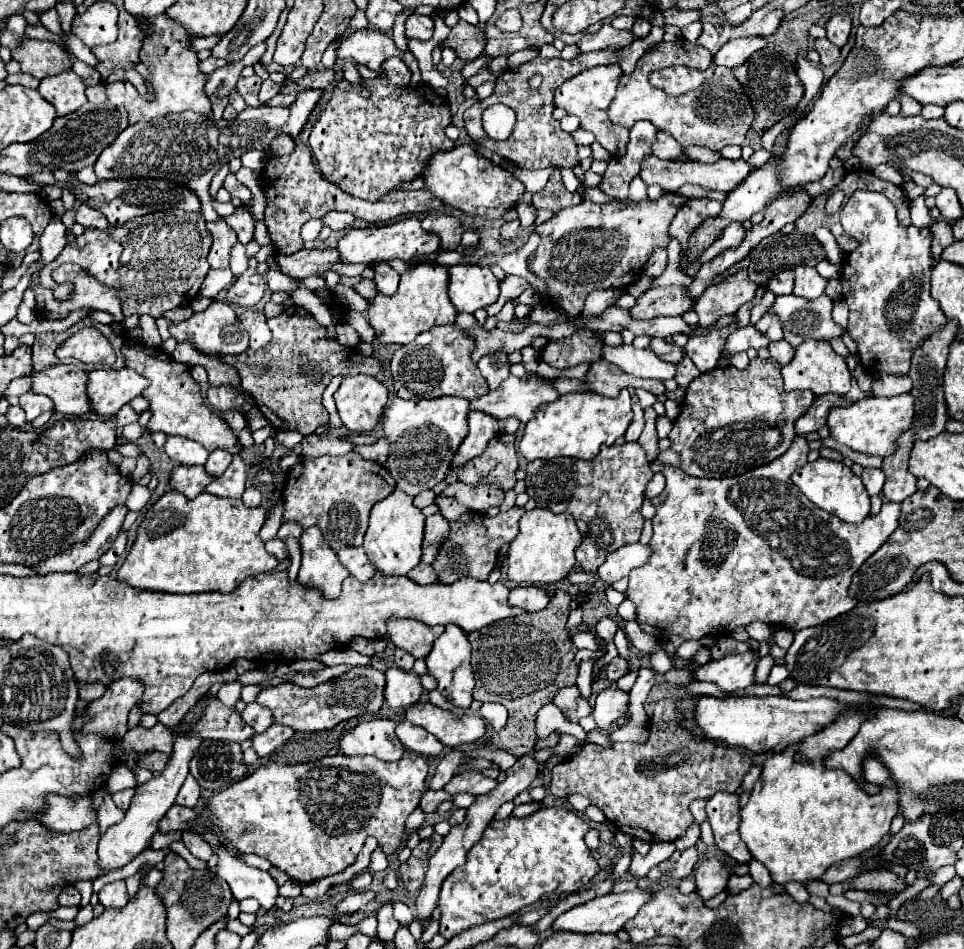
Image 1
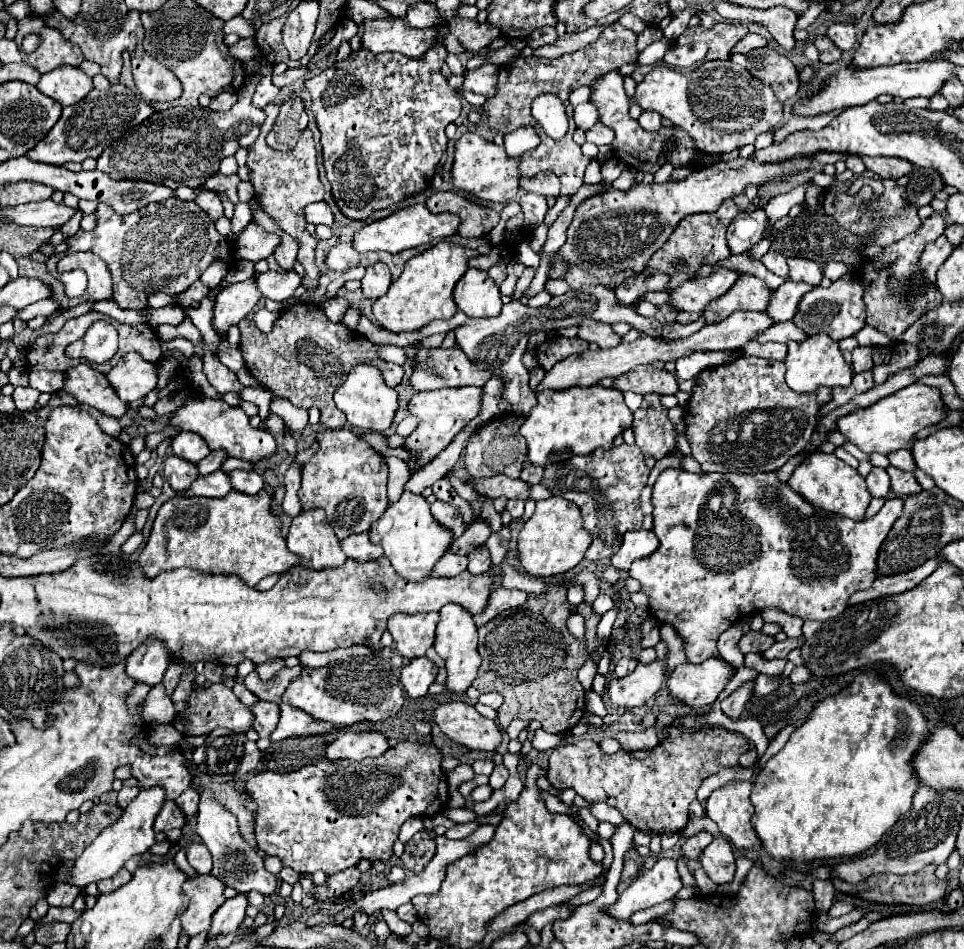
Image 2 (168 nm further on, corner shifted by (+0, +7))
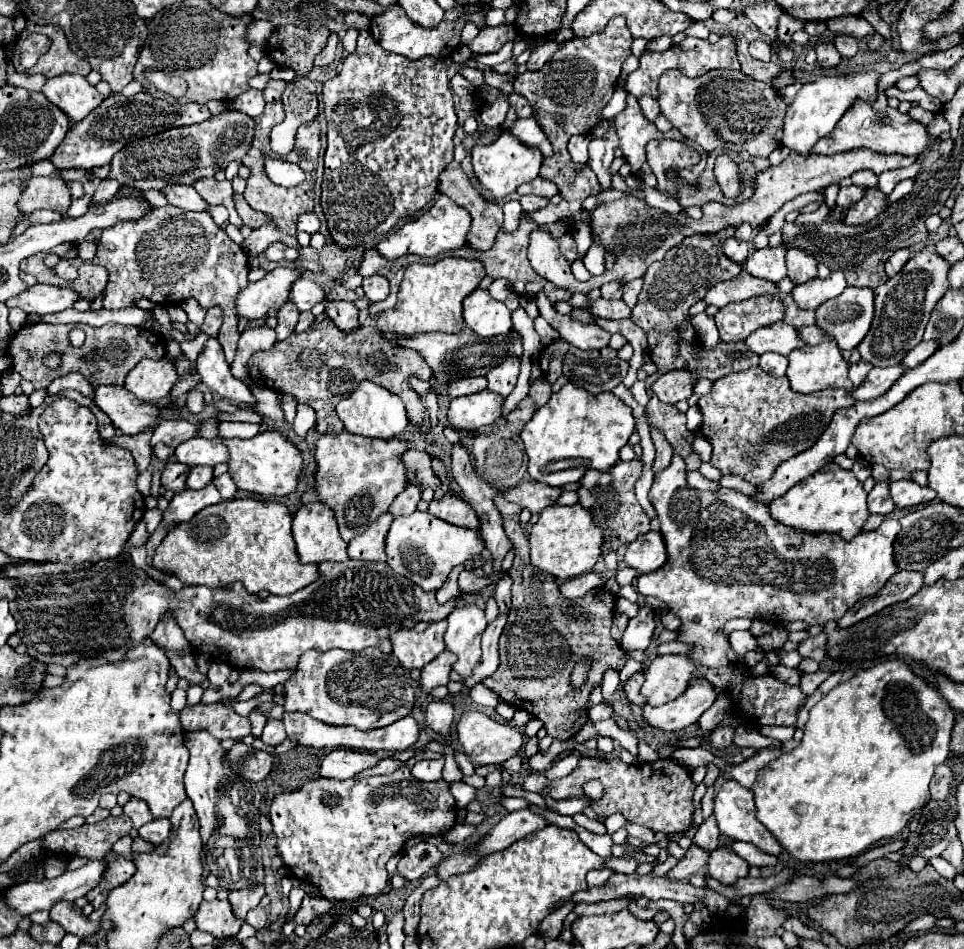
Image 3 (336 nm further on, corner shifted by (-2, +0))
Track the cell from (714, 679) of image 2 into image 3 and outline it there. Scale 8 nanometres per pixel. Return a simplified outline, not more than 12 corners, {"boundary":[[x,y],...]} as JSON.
{"boundary":[[707,681],[661,707],[643,705],[659,731],[681,731],[715,703]]}

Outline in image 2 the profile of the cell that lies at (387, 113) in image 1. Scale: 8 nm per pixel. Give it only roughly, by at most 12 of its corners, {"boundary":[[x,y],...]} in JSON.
{"boundary":[[359,50],[305,82],[347,218],[429,188],[461,96]]}

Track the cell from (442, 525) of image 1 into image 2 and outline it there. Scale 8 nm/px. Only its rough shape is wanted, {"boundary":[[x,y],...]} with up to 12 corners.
{"boundary":[[441,500],[431,504],[431,514],[457,540],[463,534],[463,518],[457,508]]}

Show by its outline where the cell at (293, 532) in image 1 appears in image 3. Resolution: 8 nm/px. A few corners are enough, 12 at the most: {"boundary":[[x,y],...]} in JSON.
{"boundary":[[253,385],[251,391],[259,401],[255,411],[283,419],[279,395],[273,389]]}

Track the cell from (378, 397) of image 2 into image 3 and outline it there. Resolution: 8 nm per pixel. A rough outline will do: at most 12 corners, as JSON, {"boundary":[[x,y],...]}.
{"boundary":[[363,381],[337,405],[349,433],[391,439],[407,427],[403,401]]}

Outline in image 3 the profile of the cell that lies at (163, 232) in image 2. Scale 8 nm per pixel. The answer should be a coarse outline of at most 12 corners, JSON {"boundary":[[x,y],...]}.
{"boundary":[[207,211],[103,229],[105,309],[195,297],[223,309],[227,363],[245,251]]}

